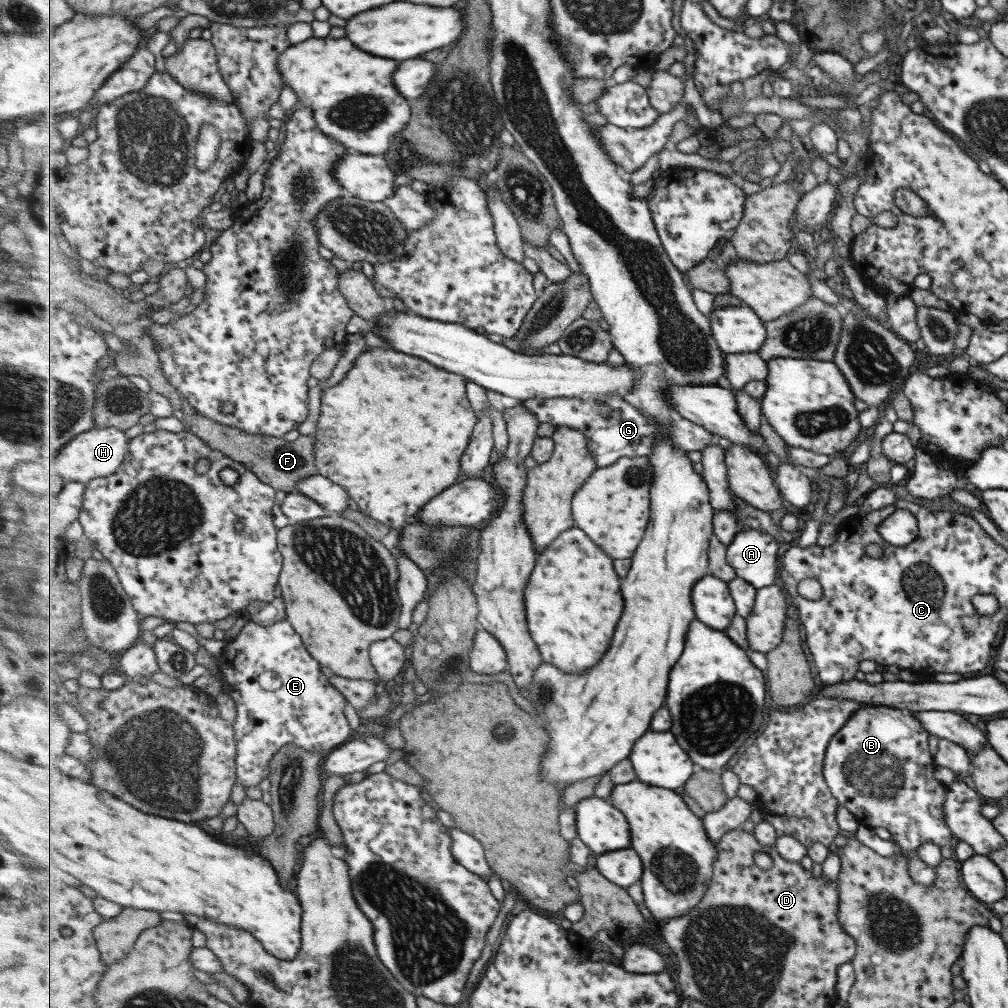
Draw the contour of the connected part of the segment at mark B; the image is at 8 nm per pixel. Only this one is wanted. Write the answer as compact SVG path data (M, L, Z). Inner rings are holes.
M871 705L871 708L861 708L851 715L833 736L826 750L826 760L822 763L822 776L826 777L834 799L847 808L858 823L871 828L885 828L897 845L898 854L907 859L908 875L921 886L932 884L935 875L934 870L917 857L917 846L925 842L933 842L939 847L948 845L952 837L943 822L945 786L934 778L935 764L928 749L928 735L907 712Z

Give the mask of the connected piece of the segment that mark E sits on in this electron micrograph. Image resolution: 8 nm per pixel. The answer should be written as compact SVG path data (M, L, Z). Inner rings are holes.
M287 616L285 620L267 626L248 620L235 640L230 642L227 652L221 655L220 662L221 678L236 707L234 726L238 747L235 756L235 780L244 790L261 784L263 778L269 778L271 762L289 743L295 743L309 752L320 752L326 758L335 748L345 744L354 732L345 716L348 698L335 688L327 671L306 648L302 637Z

